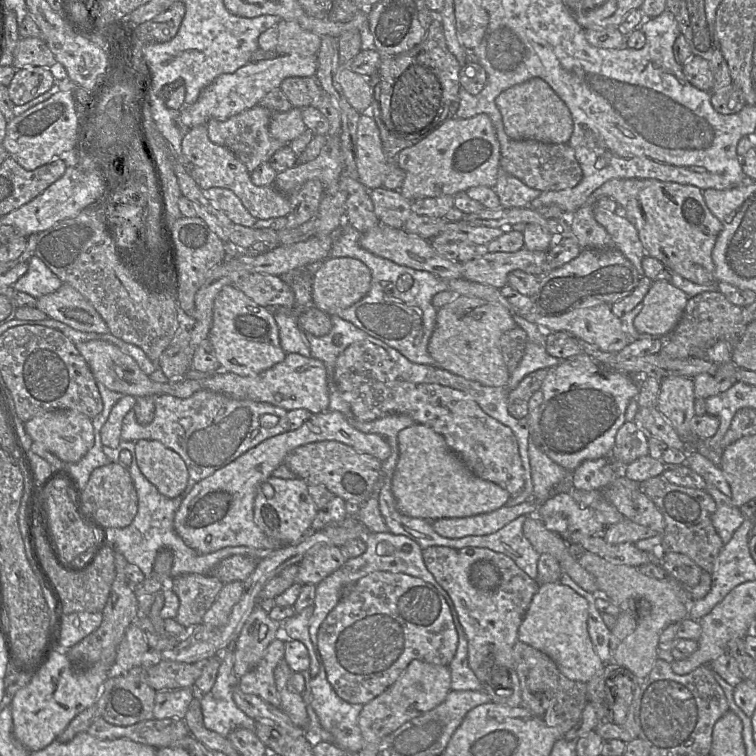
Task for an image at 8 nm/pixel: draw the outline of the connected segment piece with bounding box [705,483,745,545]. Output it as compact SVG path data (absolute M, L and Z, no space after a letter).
M707 483L705 490L716 502L716 511L712 514L711 520L714 528L720 536L723 544L727 544L735 530L742 524L745 517L739 507L732 502L732 497L721 493L711 483Z

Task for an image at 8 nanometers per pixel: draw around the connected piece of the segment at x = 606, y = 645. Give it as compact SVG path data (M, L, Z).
M563 573L560 582L572 588L585 598L589 604L588 633L598 657L605 663L612 662L610 648L611 630L605 625L601 612L596 608L598 594L593 594L582 589L568 574Z

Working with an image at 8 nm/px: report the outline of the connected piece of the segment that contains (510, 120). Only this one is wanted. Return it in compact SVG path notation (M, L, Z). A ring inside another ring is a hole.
M539 77L531 78L502 91L495 99L503 120L504 130L511 140L532 139L544 143L567 143L573 131L569 108Z

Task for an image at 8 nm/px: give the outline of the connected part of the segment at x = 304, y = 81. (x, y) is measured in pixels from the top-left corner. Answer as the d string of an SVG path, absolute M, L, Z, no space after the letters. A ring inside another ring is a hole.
M288 77L280 86L293 107L305 108L316 106L323 94L317 78L313 77Z

